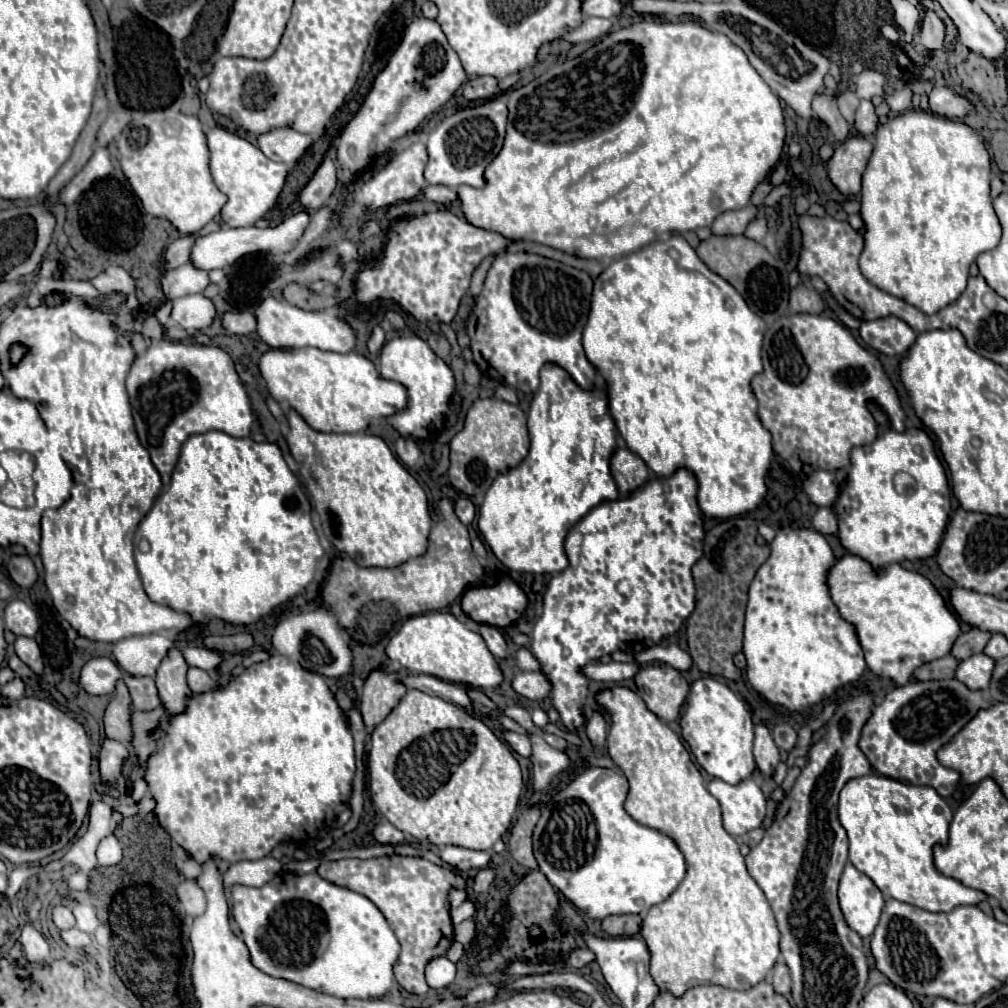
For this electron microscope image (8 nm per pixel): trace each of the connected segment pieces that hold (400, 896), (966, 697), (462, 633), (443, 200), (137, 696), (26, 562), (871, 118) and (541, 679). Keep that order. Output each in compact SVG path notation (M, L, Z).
M398 854L372 860L348 858L322 862L316 870L318 876L324 876L324 870L330 872L328 880L370 898L378 906L402 946L400 958L394 968L396 982L412 994L426 994L430 988L424 980L424 966L432 958L444 956L448 946L452 944L452 920L446 896L450 888L462 888L462 880L448 868L440 868L426 858L410 858Z
M956 678L938 682L910 682L908 686L892 690L882 704L874 706L868 724L862 730L860 748L870 764L882 776L902 780L914 786L932 786L942 798L950 796L958 786L960 774L938 762L936 750L952 738L964 724L992 702L982 698L982 692L966 688Z
M428 612L408 618L390 638L386 654L392 660L398 660L412 674L430 674L446 682L456 682L482 690L498 688L504 682L498 660L488 650L484 638L446 612Z
M426 184L424 190L422 190L424 198L430 200L430 202L436 202L436 204L442 204L442 206L448 206L450 202L456 200L456 192L452 188L446 188L446 186L432 186L432 184Z
M124 674L124 682L128 686L134 710L154 710L160 704L154 678Z
M12 554L6 568L8 568L10 578L12 578L18 586L22 586L22 588L30 588L30 586L36 582L36 576L38 576L38 574L36 574L34 562L32 562L32 558L26 556L26 554L22 554L22 556Z
M862 100L860 102L860 108L856 112L856 130L870 138L874 132L876 132L876 126L878 126L878 118L874 114L874 106L870 100Z
M518 672L512 680L512 688L530 700L542 700L550 694L552 684L544 672Z

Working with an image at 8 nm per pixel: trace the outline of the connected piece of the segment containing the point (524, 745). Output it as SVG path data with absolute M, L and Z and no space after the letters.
M504 732L506 742L520 754L520 756L530 756L532 754L532 746L526 734L516 734L516 732Z

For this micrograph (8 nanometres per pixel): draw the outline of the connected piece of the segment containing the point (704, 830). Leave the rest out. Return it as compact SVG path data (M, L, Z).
M624 686L606 688L596 694L598 706L610 714L608 754L628 780L628 798L624 810L642 826L668 834L682 850L686 860L686 876L672 896L652 906L642 922L642 938L650 952L650 974L660 990L682 996L694 984L720 984L730 990L748 990L762 982L780 956L780 932L776 928L770 904L746 870L738 842L724 830L720 804L706 790L698 766L690 760L678 734L674 734L656 714L652 714L642 698Z

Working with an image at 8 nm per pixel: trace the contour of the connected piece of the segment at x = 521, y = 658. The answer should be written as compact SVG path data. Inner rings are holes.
M518 648L514 652L514 662L518 670L540 670L538 658L528 648Z

